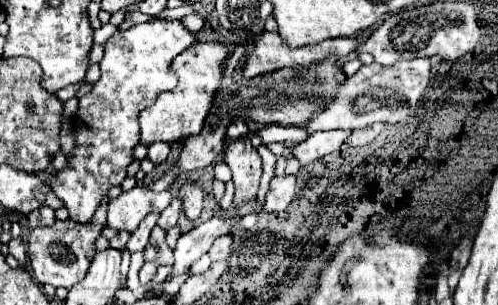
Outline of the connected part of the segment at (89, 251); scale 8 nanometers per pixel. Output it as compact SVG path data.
M106 194L88 225L80 225L72 219L66 219L66 221L56 221L52 227L42 227L42 229L38 227L38 229L30 231L28 257L30 257L30 267L32 267L38 283L72 289L78 281L84 279L88 265L92 263L92 257L96 255L94 241L96 241L100 229L106 225L108 201L109 197Z

